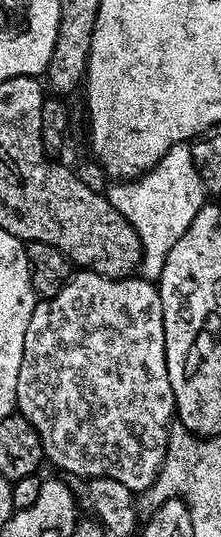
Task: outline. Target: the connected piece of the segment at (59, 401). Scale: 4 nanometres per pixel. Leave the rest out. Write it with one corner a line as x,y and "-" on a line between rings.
80,269
72,273
67,283
52,296
36,301
33,316
29,316
29,328
25,328
25,352
21,360
21,372
17,372
18,413
24,414
37,428
37,436
43,445
43,452
48,463
60,466
62,473
76,474
82,480
92,478
108,478
125,484
125,488
142,492
155,483
159,469
167,455
167,435
171,433
173,419
176,417
175,397
167,375
167,357
165,356
165,324
161,296
156,283
146,282
144,278
132,276
129,278
106,278
94,274
92,270

